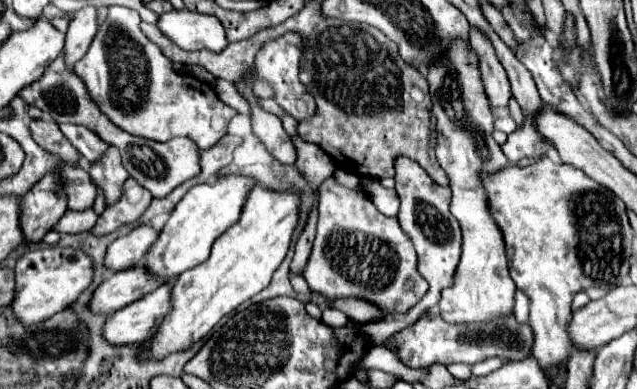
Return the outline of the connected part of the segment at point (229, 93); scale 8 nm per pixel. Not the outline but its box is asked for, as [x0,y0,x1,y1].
[214,79,250,115]

